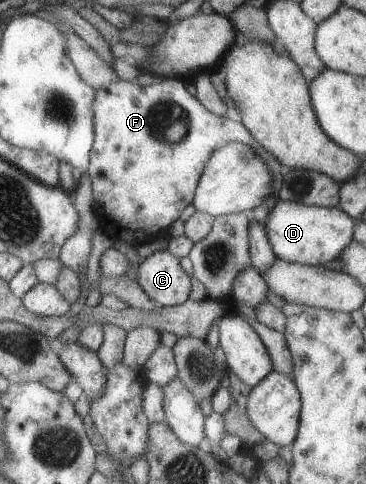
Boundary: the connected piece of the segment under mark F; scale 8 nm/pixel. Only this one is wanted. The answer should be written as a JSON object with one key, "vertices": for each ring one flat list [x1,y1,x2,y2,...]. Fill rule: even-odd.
{"vertices":[[180,77,162,78,159,83,147,85,146,87,139,86,138,84,128,83,122,80,116,80,94,91,94,99,92,102,92,117,94,128,94,141,92,144,91,152,89,153,88,164,88,179,92,190,92,213,96,218,97,224,105,235,111,239,121,239,133,247,137,247,140,243,153,239,165,229,168,229,172,222,175,222,185,207,192,203,194,197,194,190,197,186,197,181,201,176,202,170,205,168,209,157,213,151,221,148,228,142,237,141,241,144,246,144,254,150,254,153,265,163,268,168,269,174,272,176,271,186,273,193,279,190,282,176,287,168,281,166,251,135,245,130,245,127,239,122,239,119,234,114,229,114,224,117,216,117,209,111,206,111,199,101,193,95,187,93,185,85,183,85]]}

